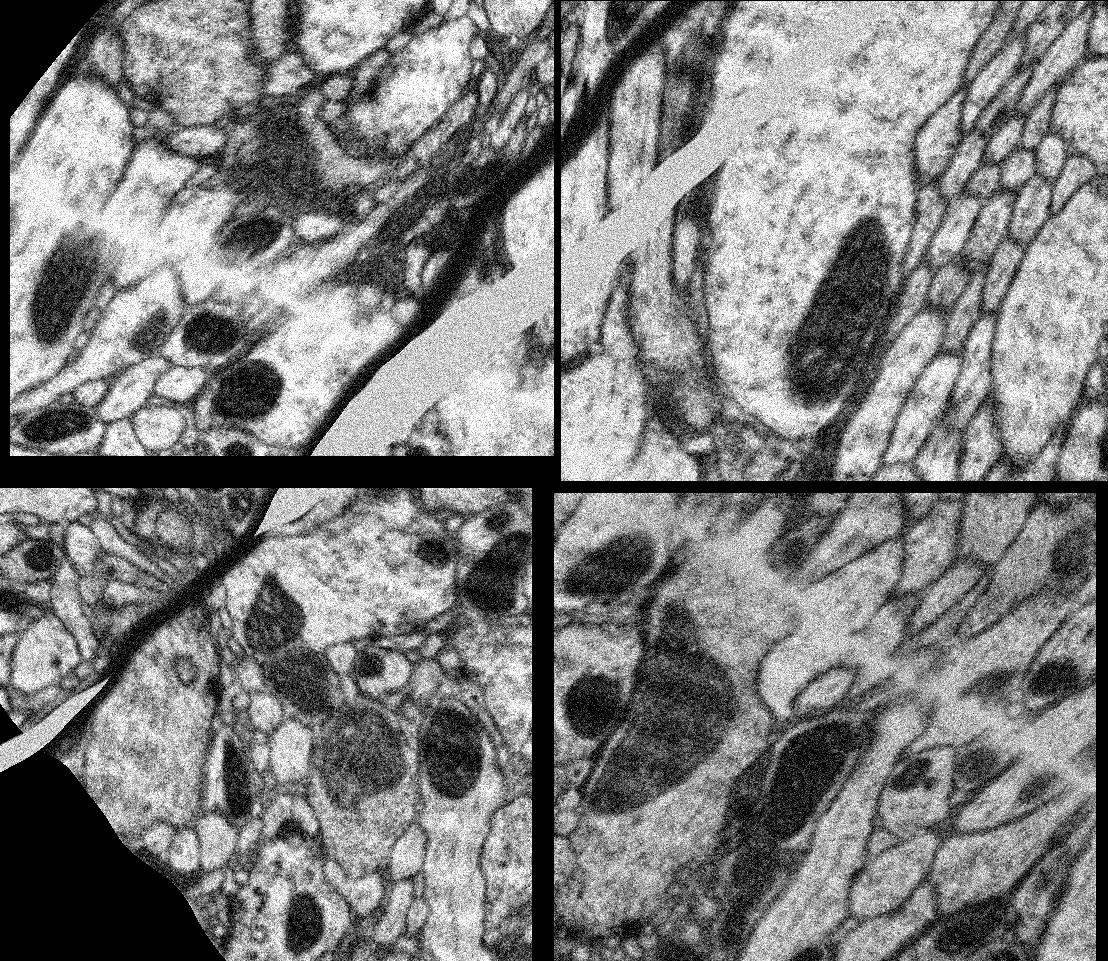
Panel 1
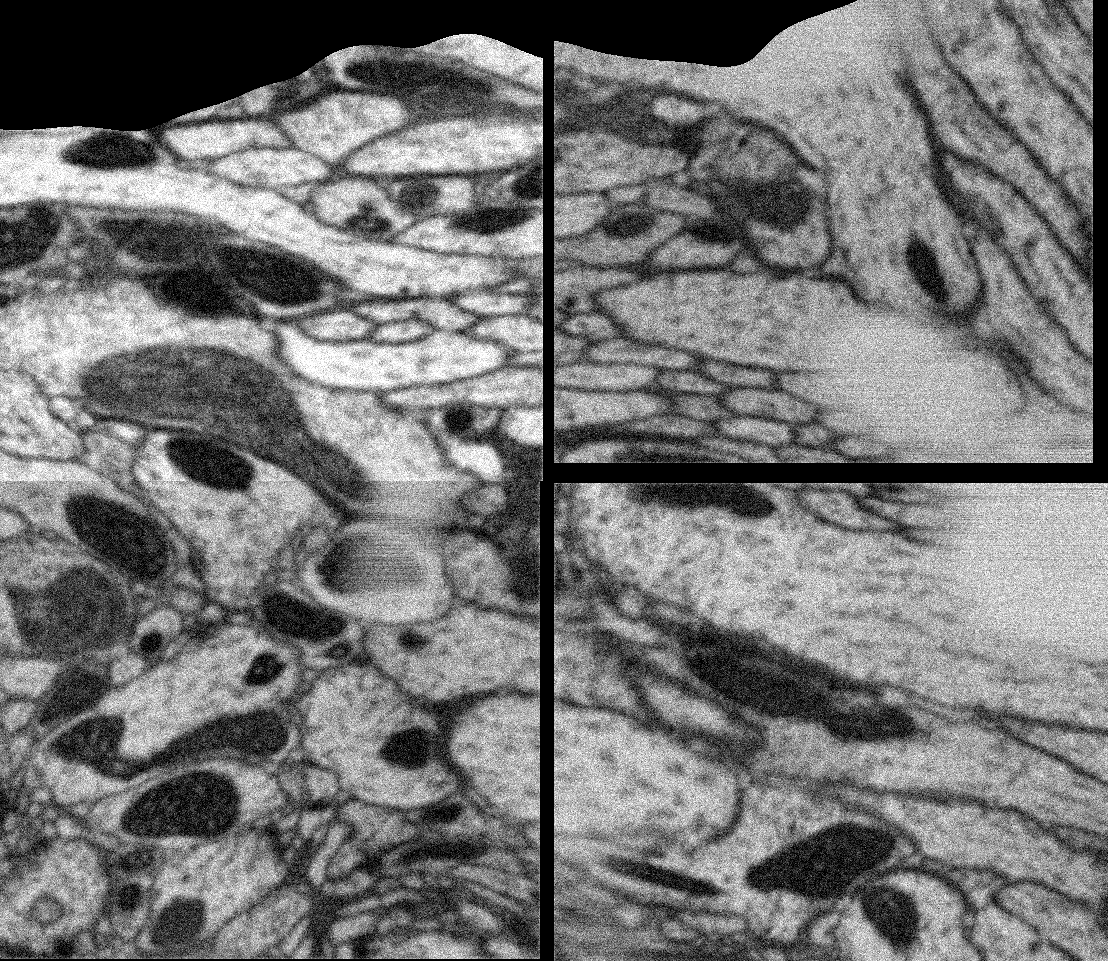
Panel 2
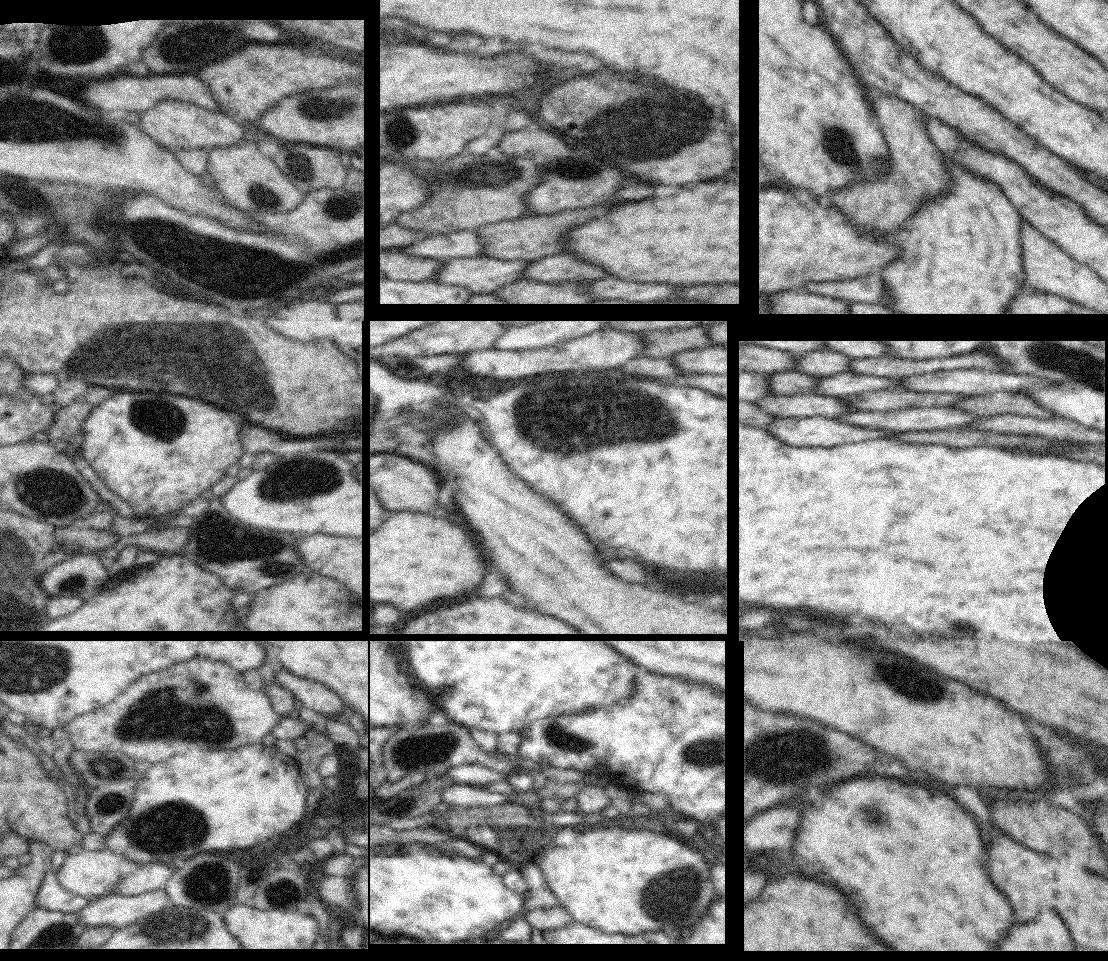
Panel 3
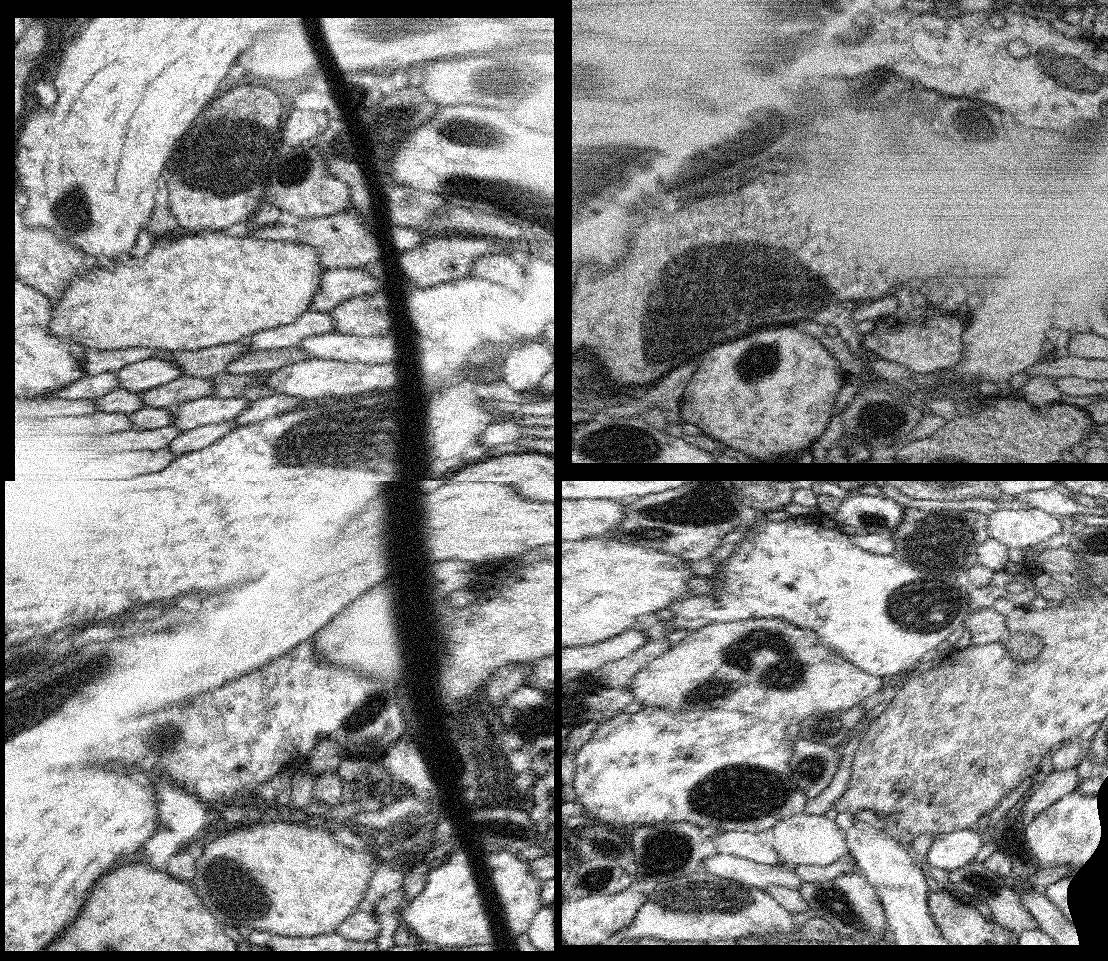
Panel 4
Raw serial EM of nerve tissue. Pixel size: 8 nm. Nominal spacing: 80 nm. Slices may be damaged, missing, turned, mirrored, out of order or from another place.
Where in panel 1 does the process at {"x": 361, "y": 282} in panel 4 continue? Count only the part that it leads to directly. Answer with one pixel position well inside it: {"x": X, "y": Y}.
{"x": 980, "y": 448}

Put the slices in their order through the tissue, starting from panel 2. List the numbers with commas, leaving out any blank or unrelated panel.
2, 1, 3, 4

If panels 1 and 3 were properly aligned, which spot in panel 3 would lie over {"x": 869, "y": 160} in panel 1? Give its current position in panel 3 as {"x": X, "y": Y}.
{"x": 752, "y": 475}

